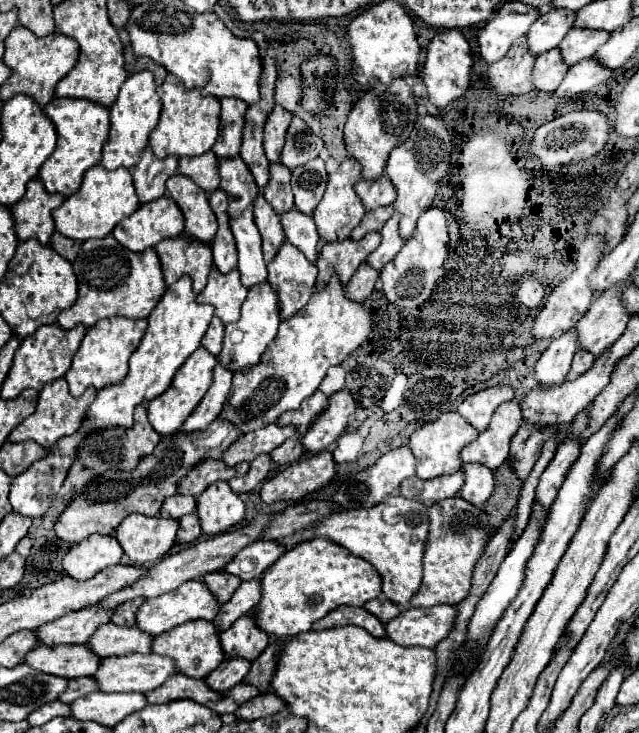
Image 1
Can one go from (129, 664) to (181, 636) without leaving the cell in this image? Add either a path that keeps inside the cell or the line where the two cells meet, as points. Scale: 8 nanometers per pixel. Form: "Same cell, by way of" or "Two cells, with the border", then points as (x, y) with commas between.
Two cells, with the border (152, 652), (157, 653), (158, 655), (163, 655), (164, 657), (171, 657), (174, 661), (176, 661), (176, 667), (179, 669), (179, 672)

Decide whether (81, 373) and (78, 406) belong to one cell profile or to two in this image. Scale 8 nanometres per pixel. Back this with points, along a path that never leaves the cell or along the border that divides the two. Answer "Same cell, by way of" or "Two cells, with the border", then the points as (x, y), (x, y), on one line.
Two cells, with the border (64, 378), (68, 382), (70, 393), (76, 397), (83, 395), (88, 387), (94, 386), (97, 390)

